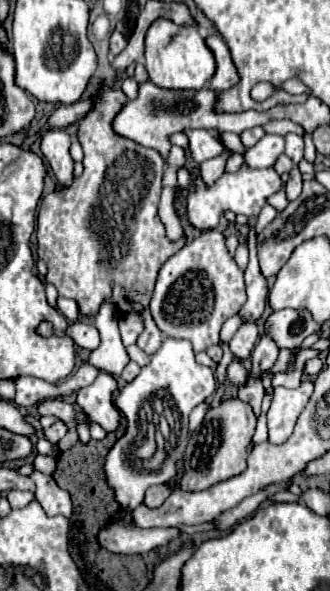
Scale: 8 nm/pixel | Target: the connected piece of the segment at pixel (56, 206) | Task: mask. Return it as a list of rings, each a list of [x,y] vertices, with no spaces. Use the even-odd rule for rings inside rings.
[[[110,91],[106,95],[106,103],[94,111],[94,115],[86,115],[78,127],[78,141],[84,149],[84,173],[74,179],[68,189],[54,191],[46,195],[40,203],[38,211],[38,257],[48,263],[46,281],[56,285],[60,297],[76,299],[82,315],[96,315],[102,299],[114,299],[118,311],[122,313],[142,313],[144,315],[144,331],[138,337],[138,347],[148,355],[158,351],[158,343],[162,343],[162,331],[156,327],[148,303],[154,291],[158,269],[168,261],[174,253],[184,247],[184,237],[176,243],[166,239],[166,229],[158,217],[160,189],[162,189],[162,173],[164,159],[156,149],[142,147],[126,137],[120,137],[112,129],[114,117],[126,105],[128,97],[124,91]]]

